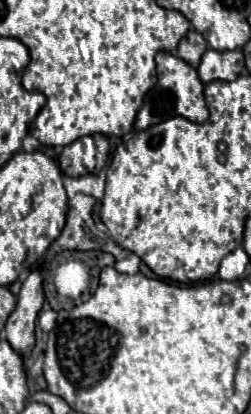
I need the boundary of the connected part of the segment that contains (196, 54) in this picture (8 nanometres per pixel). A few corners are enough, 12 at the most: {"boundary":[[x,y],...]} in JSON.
{"boundary":[[190,30],[176,56],[198,68],[208,42]]}

